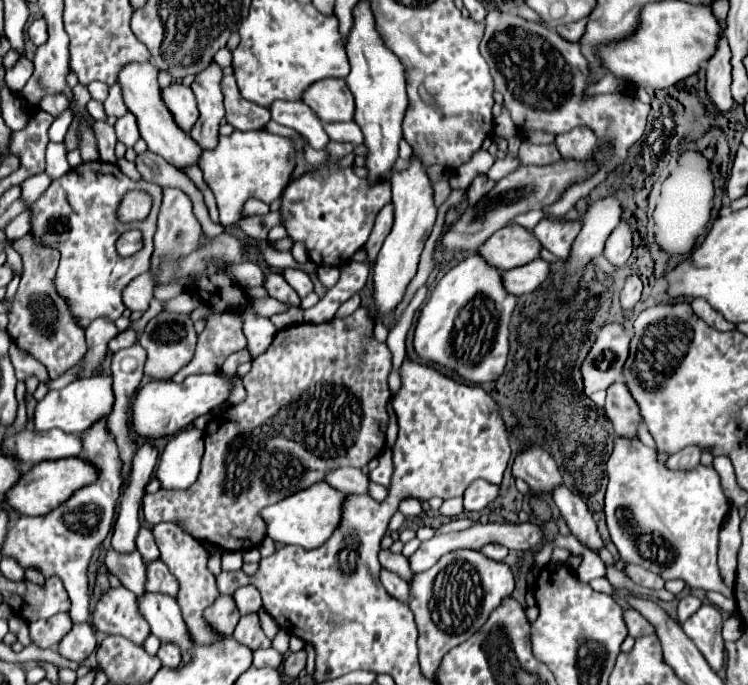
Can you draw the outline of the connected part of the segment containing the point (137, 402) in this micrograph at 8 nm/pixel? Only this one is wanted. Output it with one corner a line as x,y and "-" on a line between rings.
218,373
192,375
184,383
174,381
150,381
140,387
132,403
132,431
144,439
156,439
162,435
174,435
186,429
200,415
210,413
214,407
224,405
232,393
232,383

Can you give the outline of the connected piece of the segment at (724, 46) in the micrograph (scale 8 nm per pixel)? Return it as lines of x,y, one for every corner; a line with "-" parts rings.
726,37
720,39
720,51
712,57
712,61
706,63
706,93
710,101
714,103
716,111
726,115
732,107
732,95
730,95
730,77
732,65
730,65
730,49

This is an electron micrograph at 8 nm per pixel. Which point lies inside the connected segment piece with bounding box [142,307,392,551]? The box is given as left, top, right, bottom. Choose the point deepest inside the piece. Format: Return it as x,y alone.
297,425

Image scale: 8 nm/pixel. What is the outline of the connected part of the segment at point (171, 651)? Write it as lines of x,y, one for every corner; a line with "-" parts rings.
162,643
158,649
158,657
164,667
178,667
180,663
180,647
174,643

